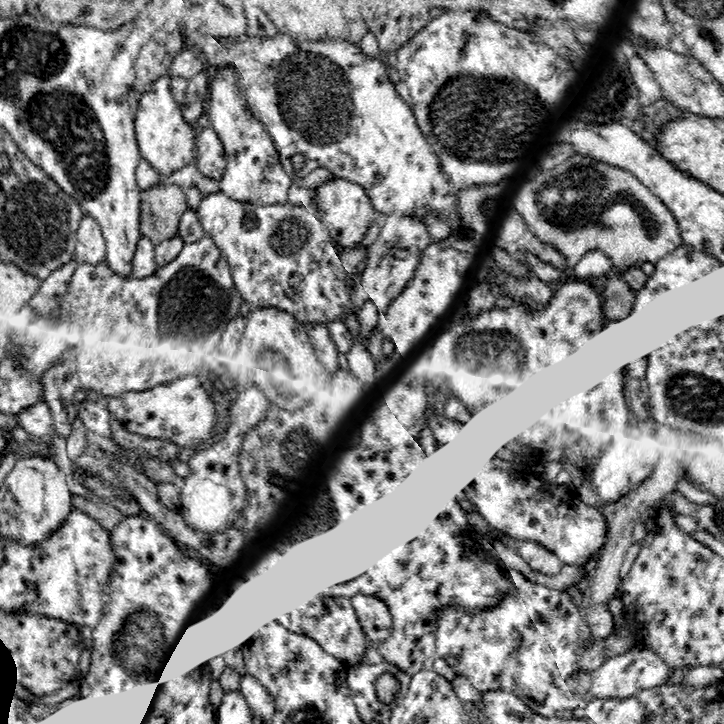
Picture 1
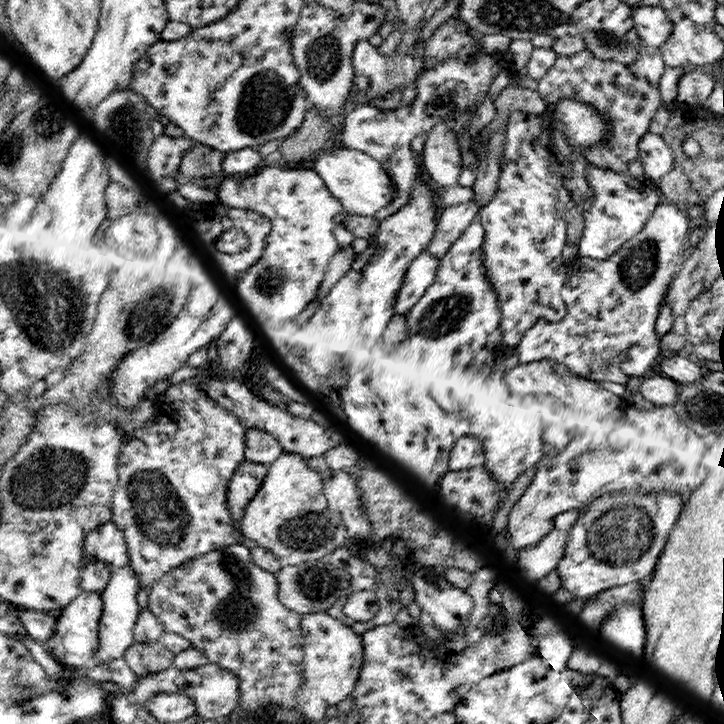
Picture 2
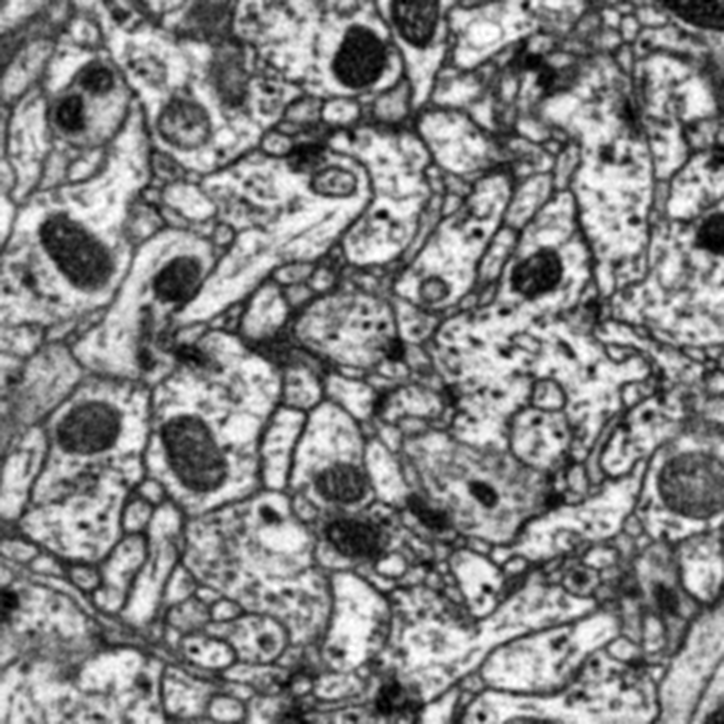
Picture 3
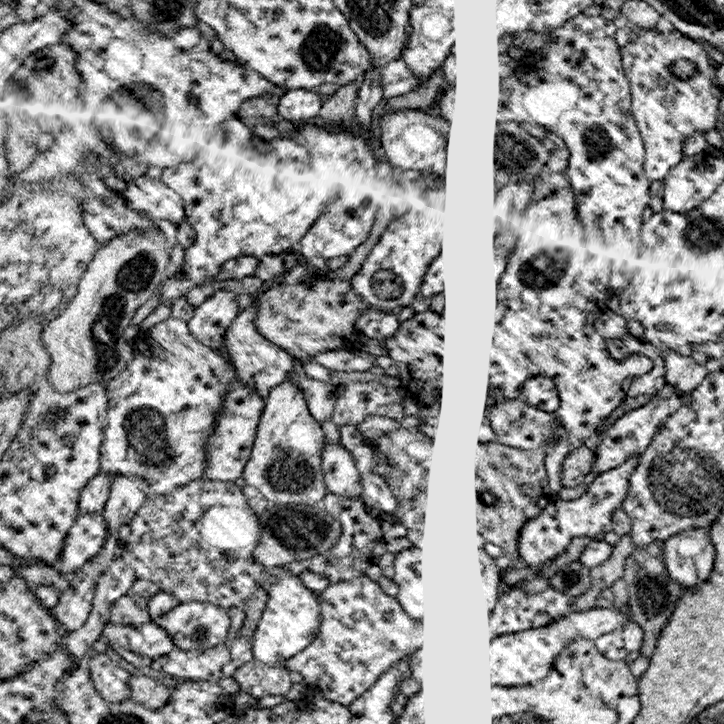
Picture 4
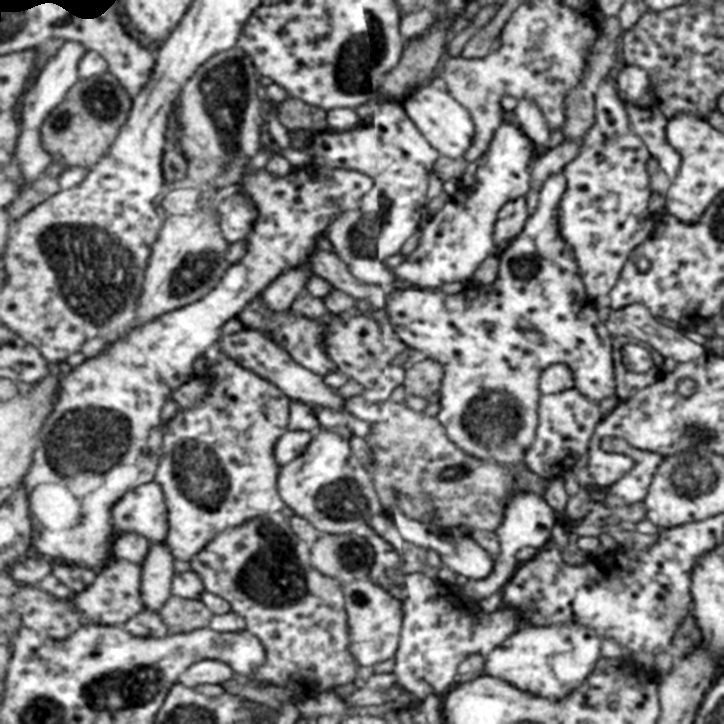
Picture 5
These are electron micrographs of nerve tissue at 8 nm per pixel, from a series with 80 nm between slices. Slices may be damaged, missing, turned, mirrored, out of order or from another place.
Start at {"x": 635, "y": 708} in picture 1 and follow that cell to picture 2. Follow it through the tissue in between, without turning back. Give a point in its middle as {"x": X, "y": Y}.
{"x": 623, "y": 206}

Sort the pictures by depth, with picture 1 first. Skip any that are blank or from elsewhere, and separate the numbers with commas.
1, 5, 2, 3, 4

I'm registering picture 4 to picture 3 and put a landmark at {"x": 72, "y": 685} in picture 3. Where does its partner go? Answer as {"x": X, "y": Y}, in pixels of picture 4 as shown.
{"x": 7, "y": 674}

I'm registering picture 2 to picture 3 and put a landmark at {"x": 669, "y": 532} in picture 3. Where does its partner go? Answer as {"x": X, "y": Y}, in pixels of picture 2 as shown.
{"x": 588, "y": 588}

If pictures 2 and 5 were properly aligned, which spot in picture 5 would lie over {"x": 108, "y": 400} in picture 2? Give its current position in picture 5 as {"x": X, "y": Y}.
{"x": 147, "y": 363}

